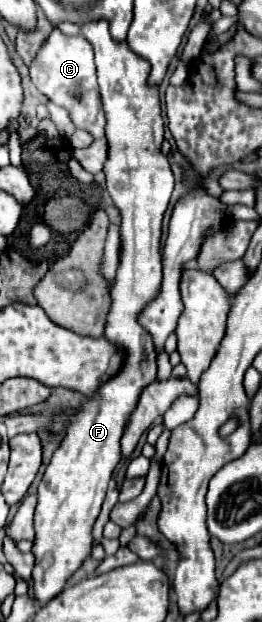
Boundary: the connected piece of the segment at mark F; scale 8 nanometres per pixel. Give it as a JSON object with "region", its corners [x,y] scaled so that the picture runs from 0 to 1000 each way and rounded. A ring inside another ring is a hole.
{"region":[[[405,34],[328,37],[313,56],[366,85],[374,137],[405,182],[412,256],[397,262],[405,304],[458,339],[458,423],[420,465],[427,490],[405,506],[397,542],[481,564],[466,596],[412,609],[374,635],[344,635],[298,664],[267,670],[252,703],[206,725],[191,748],[145,783],[145,812],[130,828],[137,912],[122,921],[130,957],[153,973],[183,969],[237,947],[252,931],[313,908],[351,883],[351,844],[405,799],[412,773],[458,744],[458,703],[473,699],[496,661],[527,651],[527,635],[557,616],[595,609],[603,564],[573,535],[527,519],[527,506],[565,494],[618,458],[618,352],[641,333],[664,281],[641,252],[618,246],[626,195],[611,185],[603,140],[557,140],[573,101],[511,88],[481,69],[427,66]]]}

